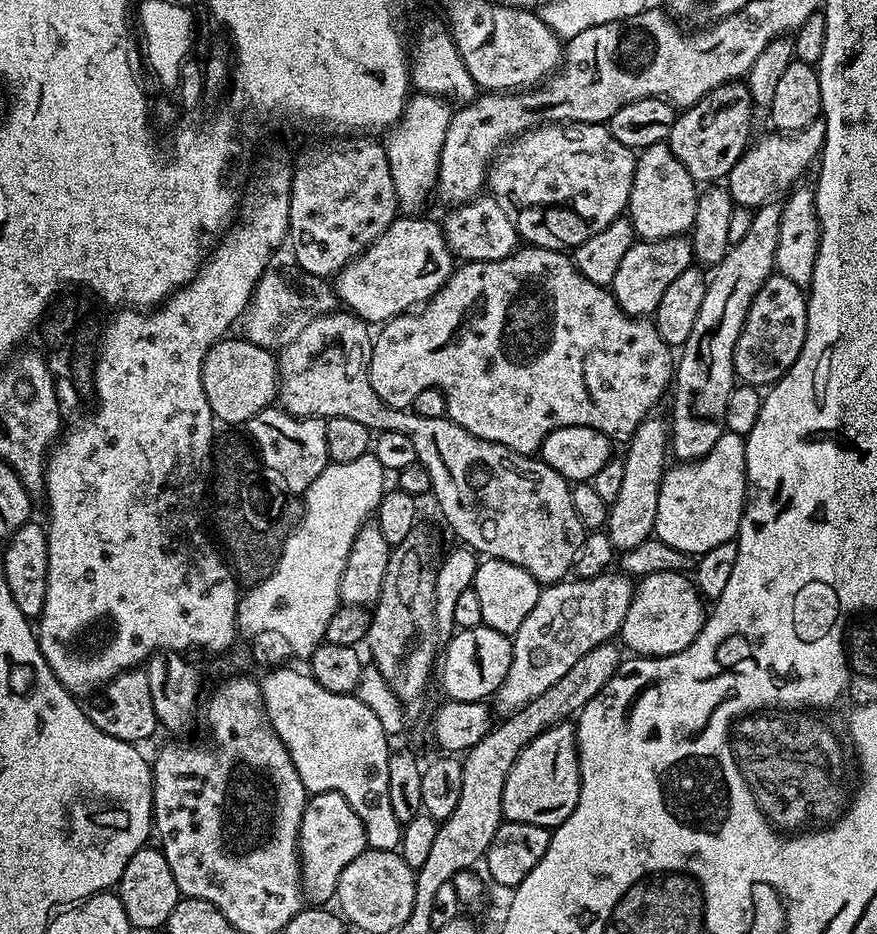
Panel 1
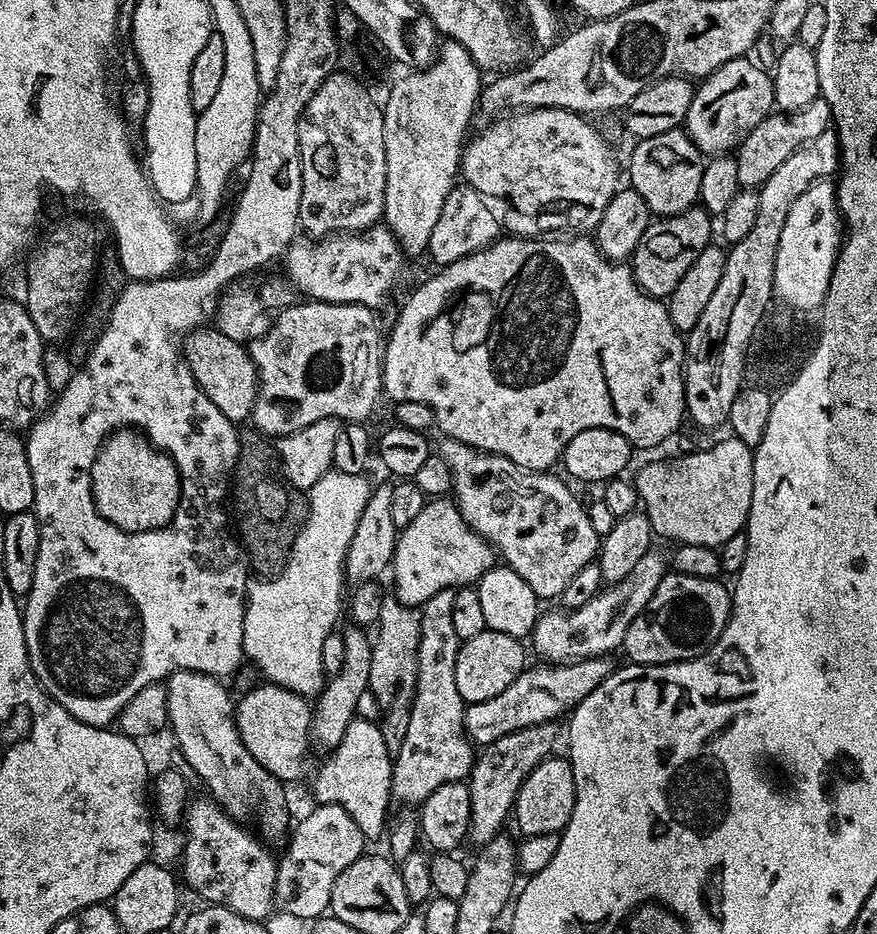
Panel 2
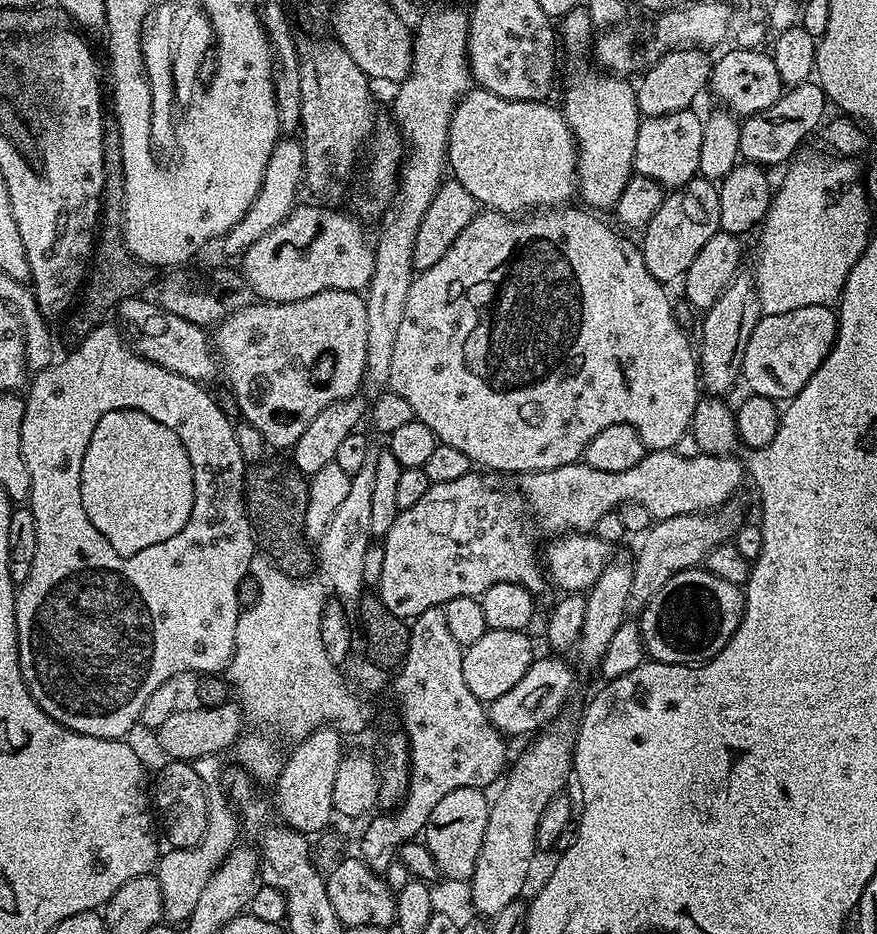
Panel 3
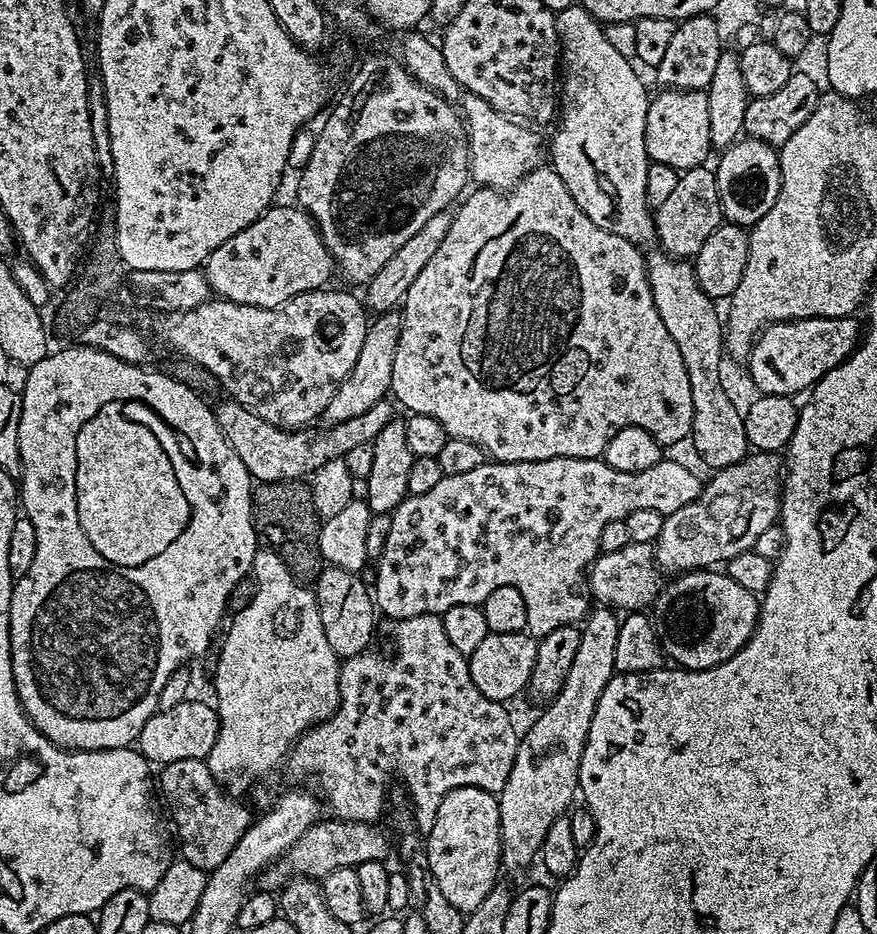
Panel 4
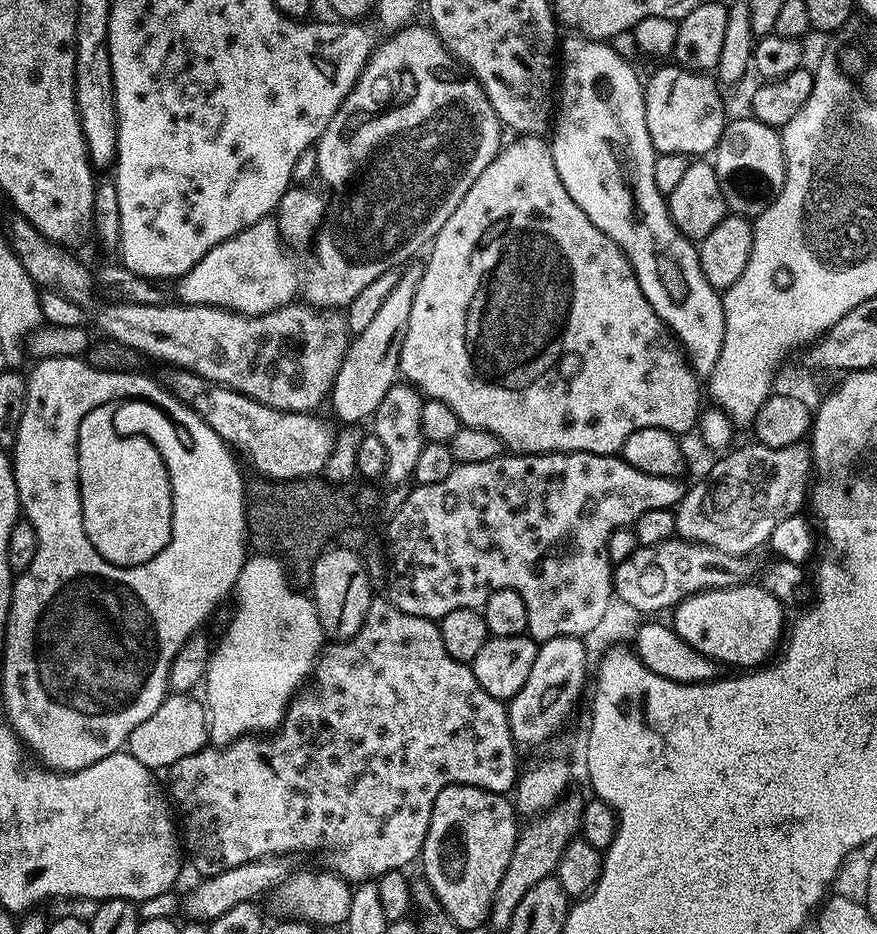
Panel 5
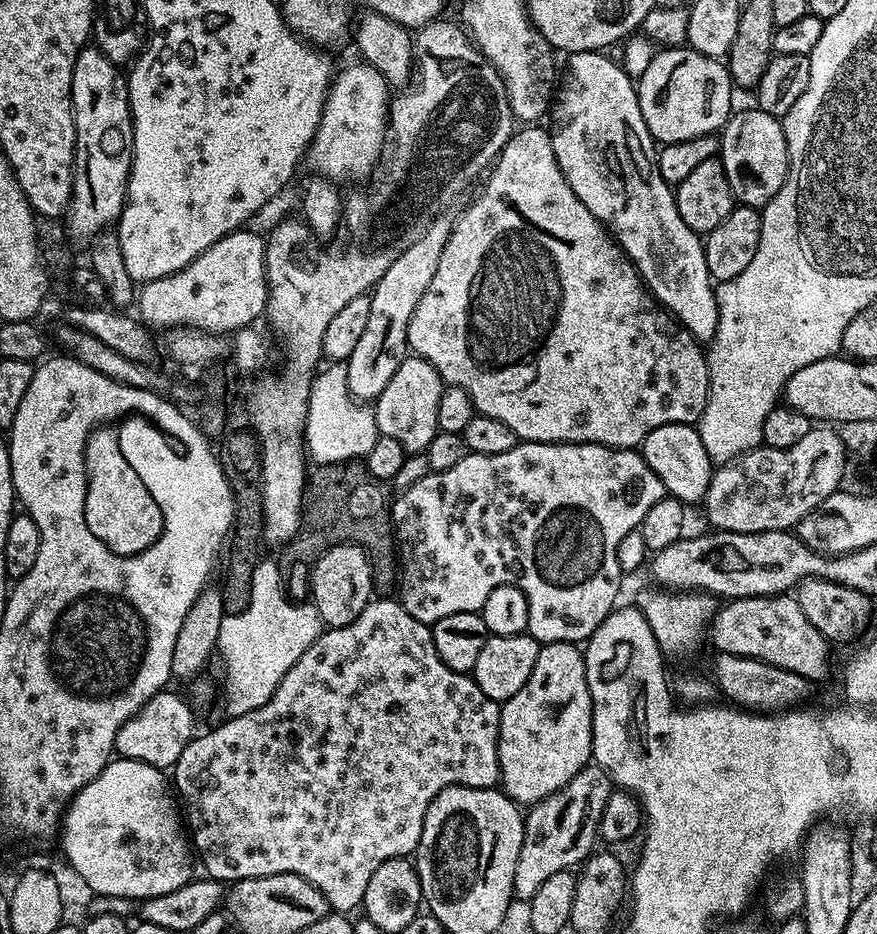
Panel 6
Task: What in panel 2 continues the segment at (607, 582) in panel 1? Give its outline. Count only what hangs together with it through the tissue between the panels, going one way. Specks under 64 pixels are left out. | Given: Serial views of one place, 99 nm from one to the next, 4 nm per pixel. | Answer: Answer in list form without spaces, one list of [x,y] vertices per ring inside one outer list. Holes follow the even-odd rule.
[[[650,550],[642,554],[642,559],[634,565],[634,570],[622,578],[622,582],[605,587],[597,592],[590,602],[580,608],[559,610],[560,612],[545,611],[536,622],[536,629],[532,631],[530,643],[532,648],[541,656],[541,661],[549,665],[565,662],[586,660],[592,657],[607,657],[616,648],[619,649],[626,638],[626,630],[638,614],[654,598],[654,590],[658,590],[658,582],[669,571],[670,564],[657,550]]]

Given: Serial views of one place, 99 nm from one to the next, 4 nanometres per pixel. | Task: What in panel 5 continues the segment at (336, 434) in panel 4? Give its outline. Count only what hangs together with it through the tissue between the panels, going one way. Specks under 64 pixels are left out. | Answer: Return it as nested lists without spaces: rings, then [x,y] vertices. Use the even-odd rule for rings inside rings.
[[[172,366],[167,371],[168,373],[162,376],[164,387],[169,392],[173,392],[187,408],[194,410],[198,414],[198,418],[202,418],[202,422],[206,422],[206,426],[210,426],[210,430],[214,430],[214,434],[218,434],[218,438],[222,438],[229,448],[235,450],[241,457],[244,455],[260,471],[257,473],[261,477],[279,482],[281,480],[316,478],[323,473],[326,462],[338,443],[338,435],[336,436],[335,430],[326,421],[319,420],[319,415],[311,412],[274,410],[246,394],[236,392],[233,388],[200,376],[190,368]]]

